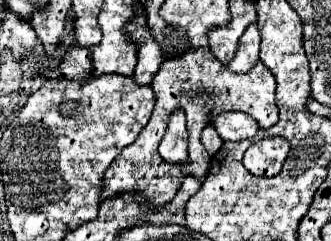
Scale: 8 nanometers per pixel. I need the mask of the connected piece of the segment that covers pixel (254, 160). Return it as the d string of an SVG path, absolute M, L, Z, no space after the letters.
M280 136L264 138L246 150L242 162L246 170L254 176L276 176L282 170L288 150L288 140Z

